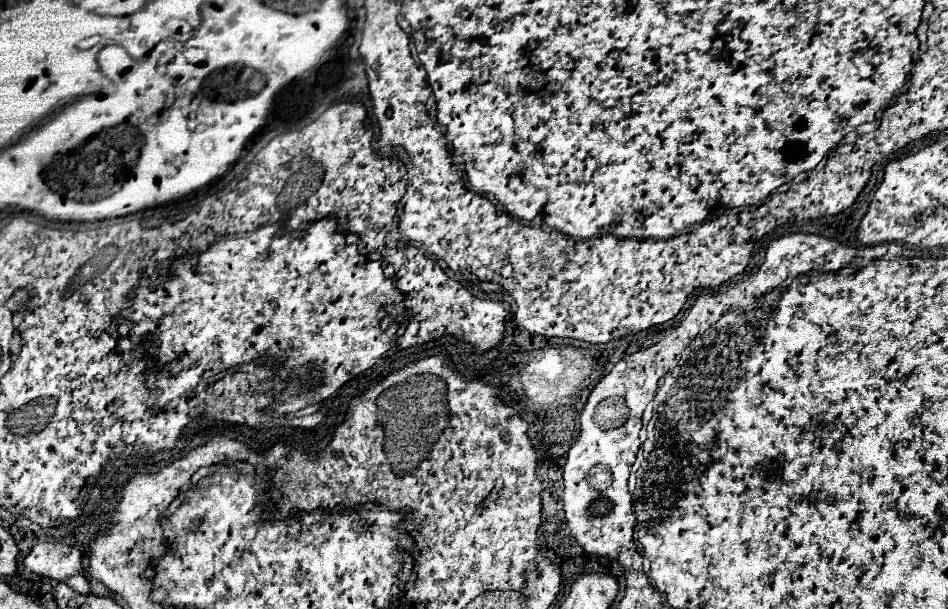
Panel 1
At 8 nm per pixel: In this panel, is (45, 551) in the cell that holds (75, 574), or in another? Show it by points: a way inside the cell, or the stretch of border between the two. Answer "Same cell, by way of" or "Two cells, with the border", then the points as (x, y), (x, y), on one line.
Same cell, by way of (45, 558)

